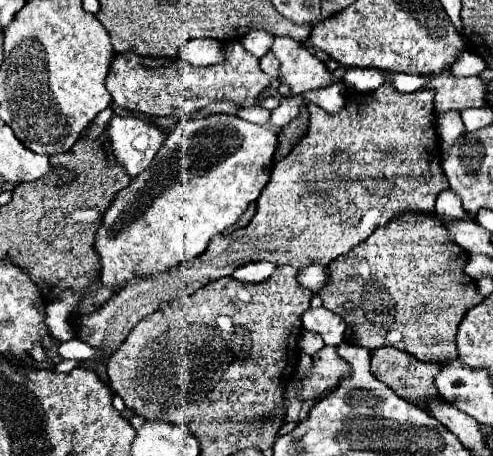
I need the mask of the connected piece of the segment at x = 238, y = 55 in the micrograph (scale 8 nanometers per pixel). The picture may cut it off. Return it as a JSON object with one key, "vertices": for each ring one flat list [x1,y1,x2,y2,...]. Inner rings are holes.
{"vertices":[[240,42,228,44,228,50,230,54,226,62,206,68,194,68,182,58,150,58,134,52,116,54,112,60,112,72,106,78,106,90,114,98,116,106,146,116,178,116,186,120,192,112,202,110,212,100,226,98,240,106,250,106,272,79,261,70,259,59,246,52]]}

